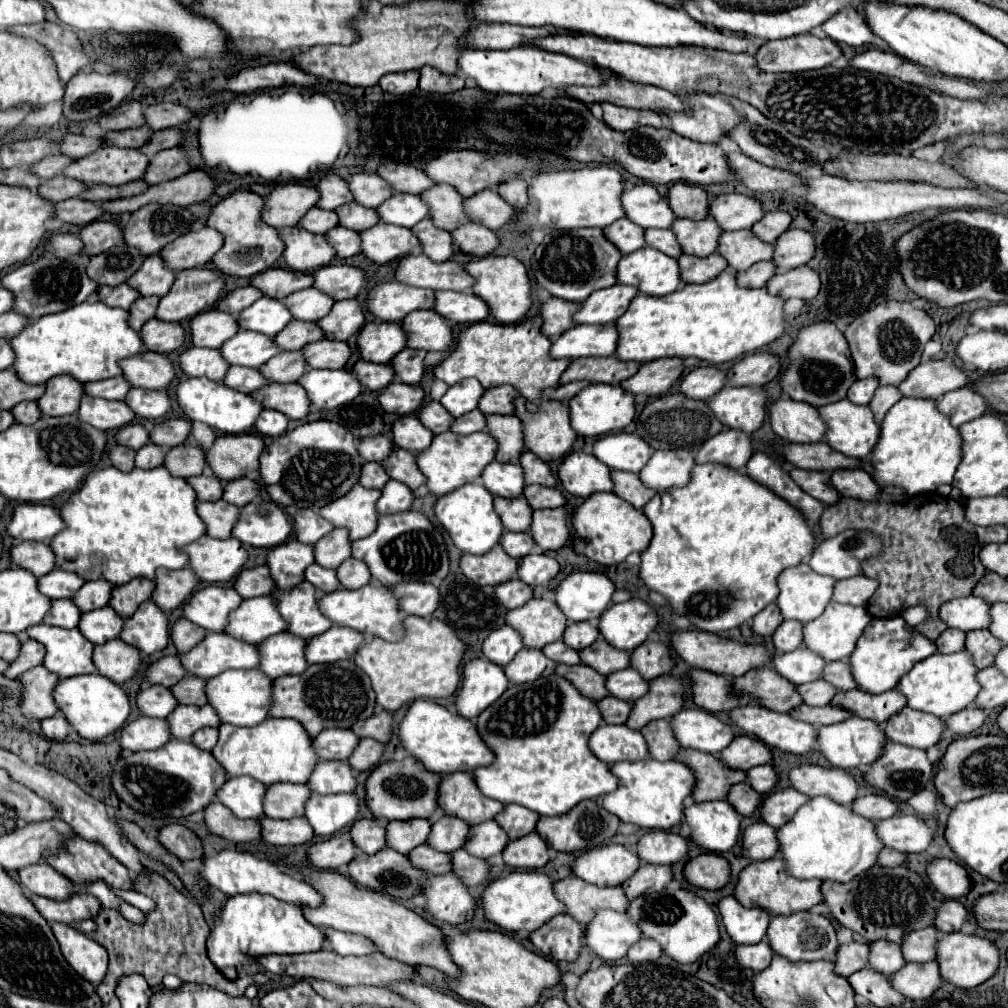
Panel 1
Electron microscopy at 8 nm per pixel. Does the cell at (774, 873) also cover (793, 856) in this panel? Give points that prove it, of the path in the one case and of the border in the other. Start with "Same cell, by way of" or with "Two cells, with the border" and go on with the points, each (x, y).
Two cells, with the border (779, 857), (781, 857), (781, 859), (784, 859), (785, 871), (788, 871), (788, 874), (790, 876), (793, 876), (793, 879), (818, 879), (823, 881)

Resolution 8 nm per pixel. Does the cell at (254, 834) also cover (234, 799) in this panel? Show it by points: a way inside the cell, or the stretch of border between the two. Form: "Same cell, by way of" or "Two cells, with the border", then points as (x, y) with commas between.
Two cells, with the border (215, 801), (224, 804), (225, 807), (229, 808), (229, 811), (233, 812), (233, 815), (236, 815), (241, 819), (259, 819)

